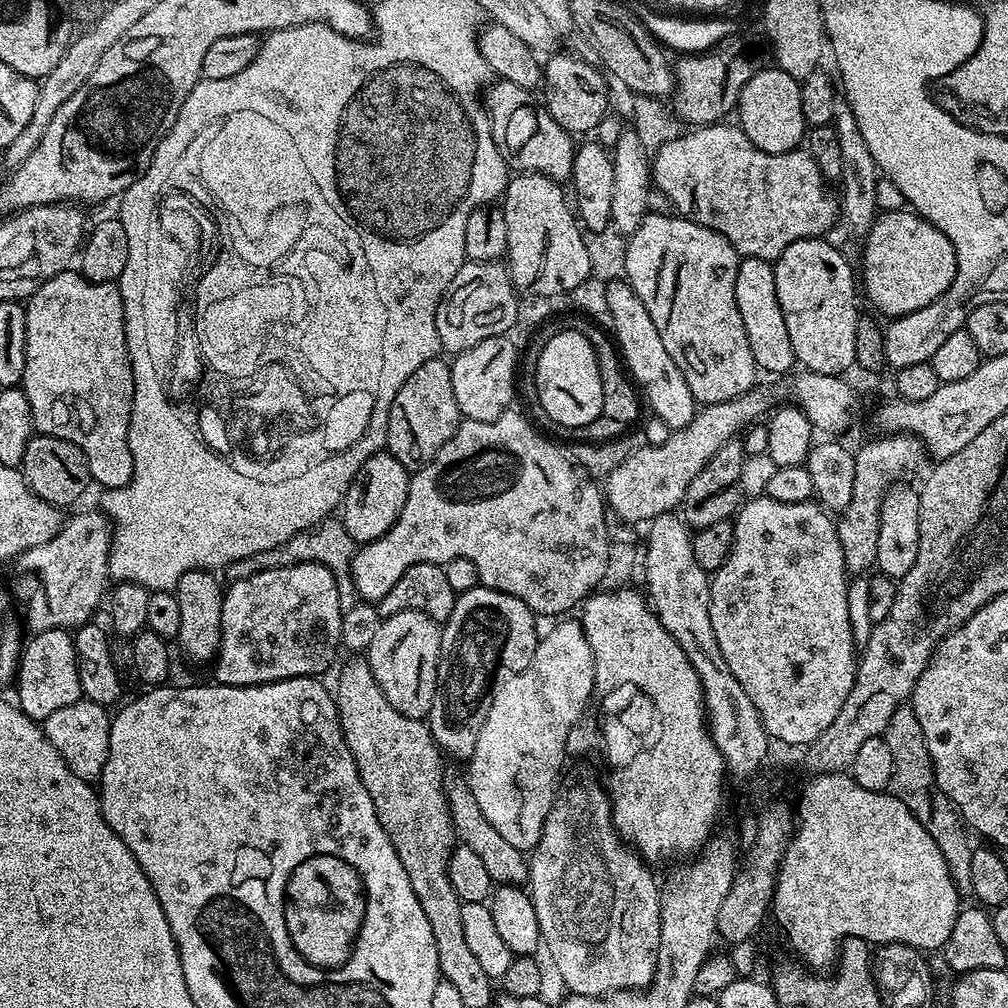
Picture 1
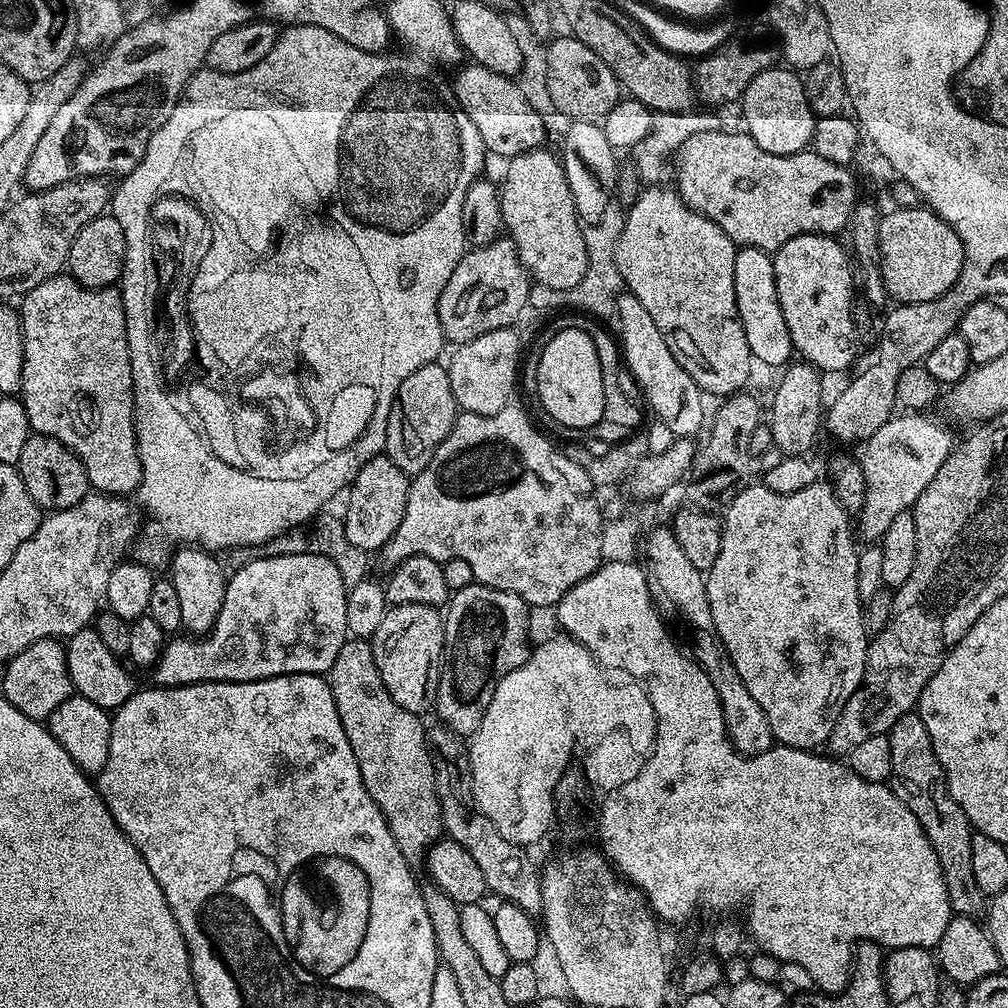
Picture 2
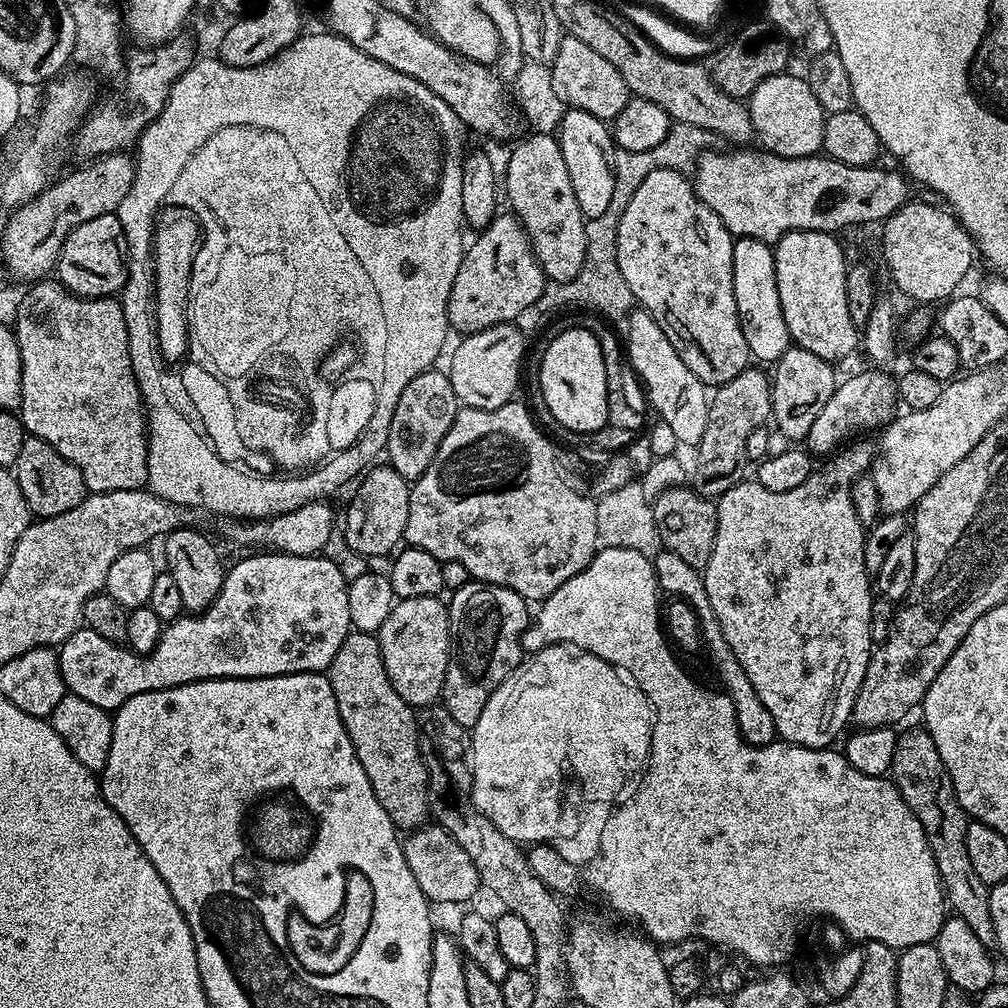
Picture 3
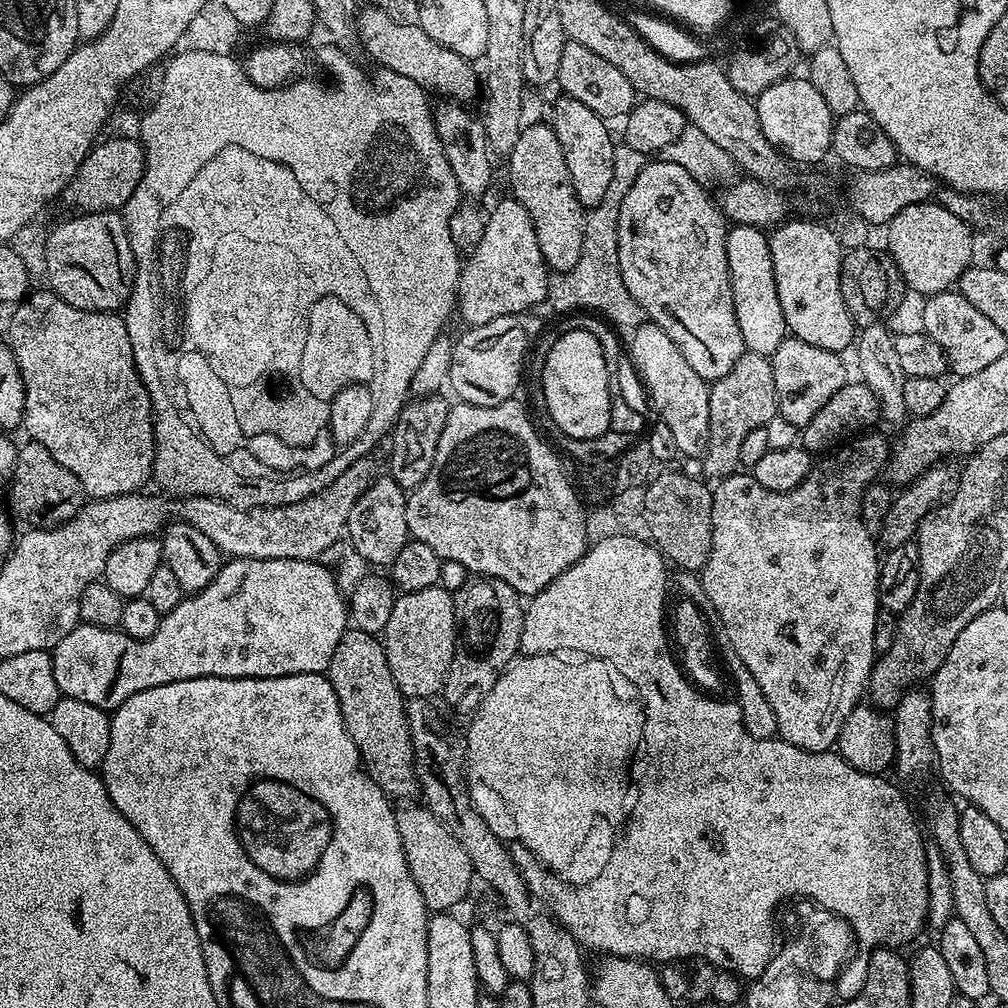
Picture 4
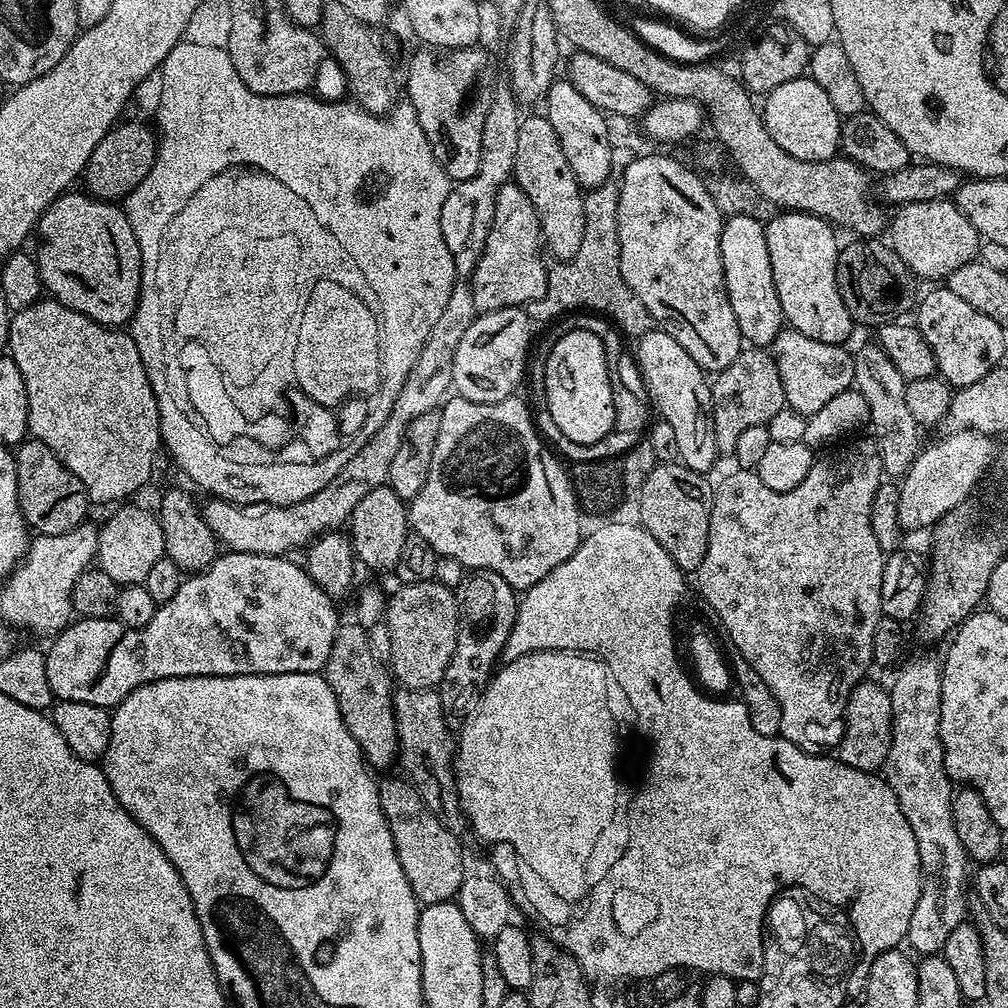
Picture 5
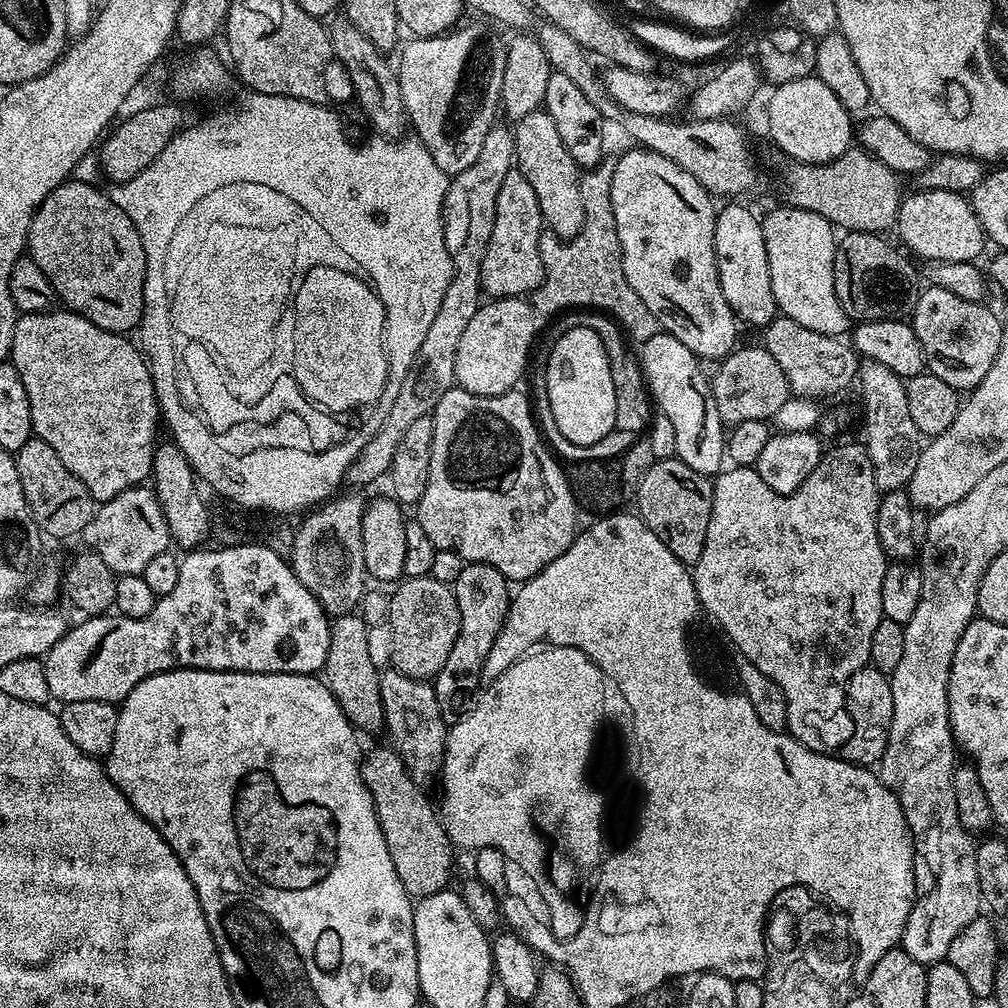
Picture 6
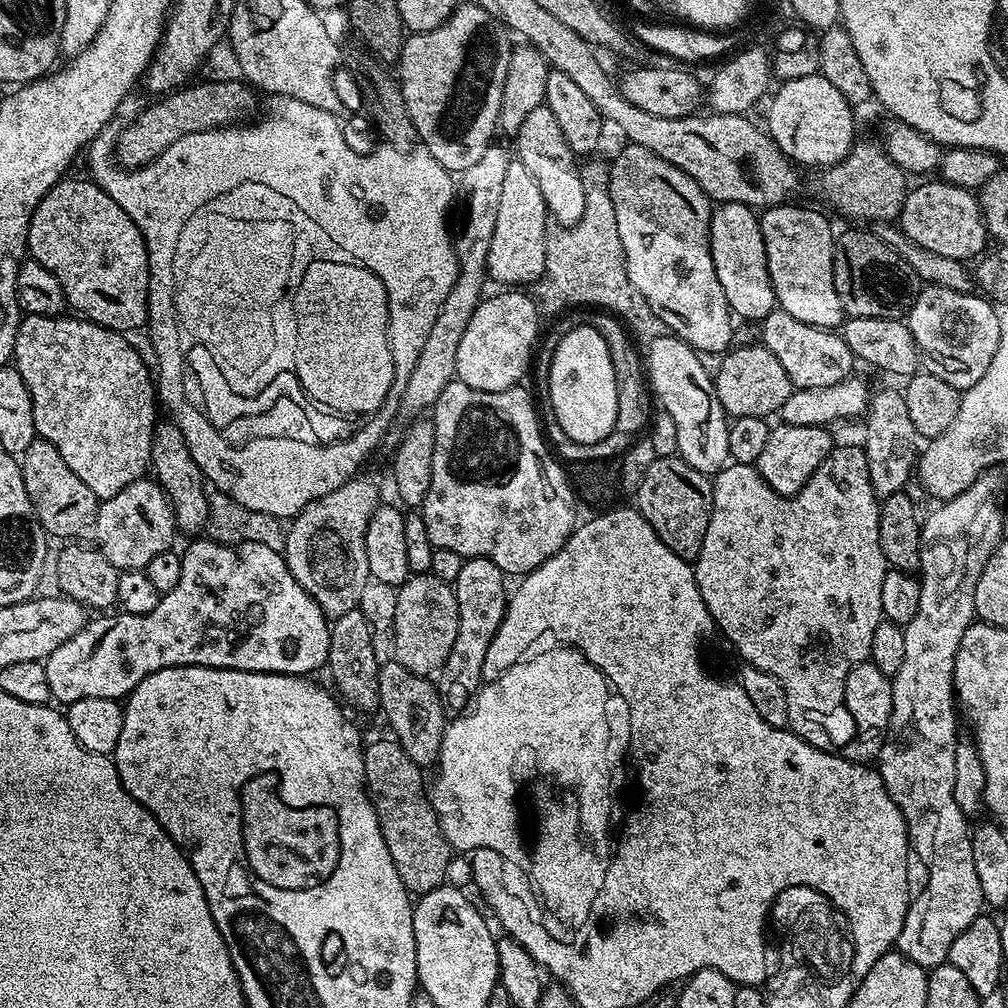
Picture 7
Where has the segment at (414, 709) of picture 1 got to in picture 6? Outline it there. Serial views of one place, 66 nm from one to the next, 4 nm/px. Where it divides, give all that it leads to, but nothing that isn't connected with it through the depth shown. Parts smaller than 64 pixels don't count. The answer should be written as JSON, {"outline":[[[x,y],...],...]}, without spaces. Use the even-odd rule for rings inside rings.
{"outline":[[[430,574],[407,577],[396,587],[388,606],[392,628],[391,667],[415,680],[429,681],[445,665],[457,640],[461,615],[455,589],[449,584],[438,582]]]}

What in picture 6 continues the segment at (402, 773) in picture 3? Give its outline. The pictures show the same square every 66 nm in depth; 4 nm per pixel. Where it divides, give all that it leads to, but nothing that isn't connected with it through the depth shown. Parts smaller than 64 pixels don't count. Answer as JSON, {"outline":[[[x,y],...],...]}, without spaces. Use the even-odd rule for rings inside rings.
{"outline":[[[349,614],[335,617],[330,627],[330,650],[326,654],[322,679],[334,694],[338,706],[342,706],[353,729],[361,733],[381,731],[384,728],[384,707],[380,693],[381,669],[376,668],[372,661],[372,648],[368,645],[368,624],[360,614]]]}

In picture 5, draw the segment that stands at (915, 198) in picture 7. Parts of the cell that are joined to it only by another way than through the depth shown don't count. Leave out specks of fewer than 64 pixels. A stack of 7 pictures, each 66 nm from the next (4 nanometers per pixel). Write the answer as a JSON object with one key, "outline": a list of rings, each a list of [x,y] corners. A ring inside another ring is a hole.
{"outline":[[[951,199],[914,202],[903,205],[897,212],[900,213],[890,220],[890,246],[898,254],[898,258],[906,262],[912,275],[921,281],[943,281],[954,270],[958,270],[958,266],[966,266],[977,259],[982,243],[980,235],[974,230],[966,214],[962,214],[962,210],[958,210]]]}

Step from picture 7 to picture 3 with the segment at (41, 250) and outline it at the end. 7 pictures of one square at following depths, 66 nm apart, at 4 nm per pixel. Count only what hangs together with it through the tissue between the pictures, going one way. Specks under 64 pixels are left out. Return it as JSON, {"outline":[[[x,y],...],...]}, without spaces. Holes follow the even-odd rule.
{"outline":[[[102,214],[102,218],[79,224],[62,246],[54,272],[59,283],[85,300],[123,293],[128,283],[128,239],[120,219],[114,214]]]}

